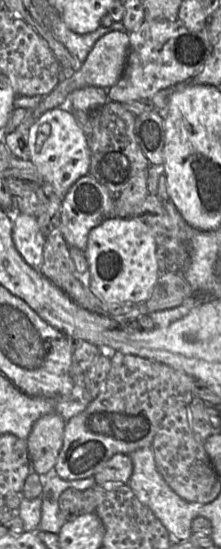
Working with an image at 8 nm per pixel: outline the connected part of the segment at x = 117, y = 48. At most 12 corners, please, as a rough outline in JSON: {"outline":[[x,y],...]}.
{"outline":[[129,32],[101,37],[76,72],[64,69],[33,118],[57,108],[74,90],[108,89],[123,74]]}

